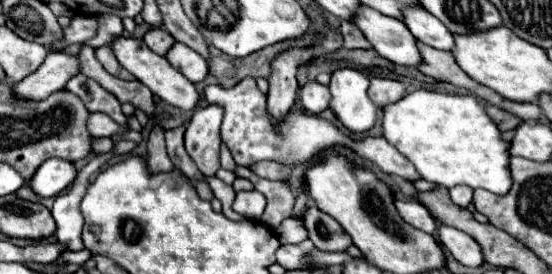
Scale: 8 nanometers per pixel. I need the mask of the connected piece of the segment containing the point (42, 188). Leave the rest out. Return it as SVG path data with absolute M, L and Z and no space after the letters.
M51 158L43 162L31 180L27 180L27 186L41 198L51 198L57 196L65 186L69 186L77 176L77 170L73 168L71 162Z

